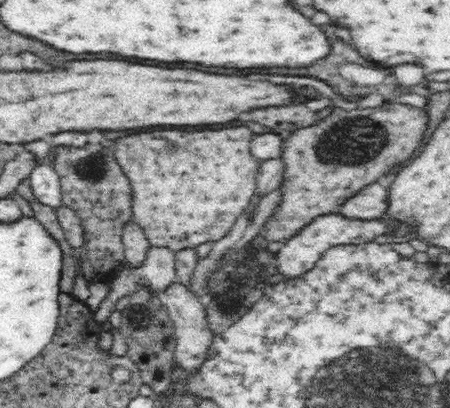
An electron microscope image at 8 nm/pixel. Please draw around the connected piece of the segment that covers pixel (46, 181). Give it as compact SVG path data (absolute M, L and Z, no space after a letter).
M41 163L34 167L34 170L28 176L32 196L38 204L51 206L54 209L62 204L61 188L57 170L50 164Z

